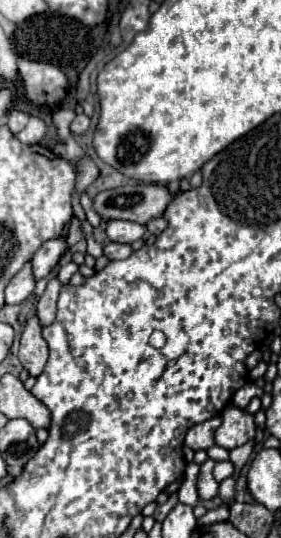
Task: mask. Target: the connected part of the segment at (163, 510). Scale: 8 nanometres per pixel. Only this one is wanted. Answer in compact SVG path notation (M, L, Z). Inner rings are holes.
M170 494L170 498L164 502L164 504L160 504L158 508L156 508L156 512L154 512L154 520L158 520L158 522L162 522L168 514L170 514L170 510L174 508L178 504L178 498L176 498L176 494Z

